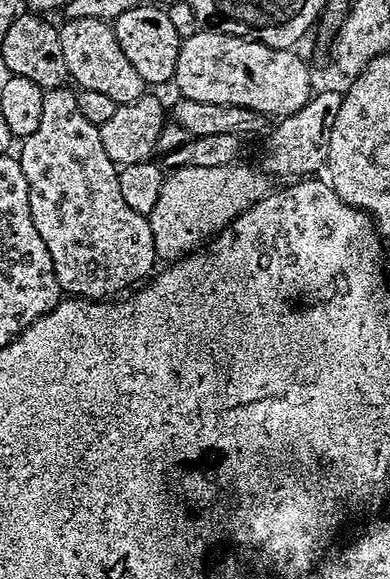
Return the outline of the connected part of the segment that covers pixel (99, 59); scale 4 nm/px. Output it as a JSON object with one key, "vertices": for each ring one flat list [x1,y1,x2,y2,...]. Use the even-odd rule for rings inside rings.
{"vertices":[[74,18,64,20,59,29,62,38,62,58,66,62,66,70,73,85,106,94,114,98,116,105,134,102,134,98,145,95,146,85,142,74,138,74,138,70,130,66,130,58,122,54,116,29,109,21,98,18]]}

